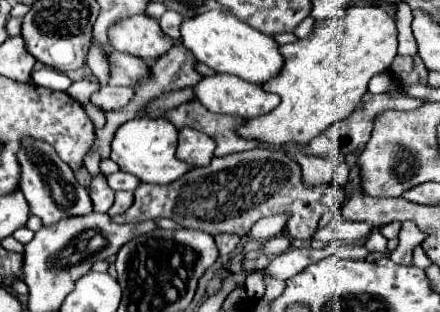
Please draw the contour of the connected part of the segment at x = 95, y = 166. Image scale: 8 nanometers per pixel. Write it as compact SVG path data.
M88 153L84 157L84 166L91 176L95 176L101 172L99 168L100 156L98 153Z

